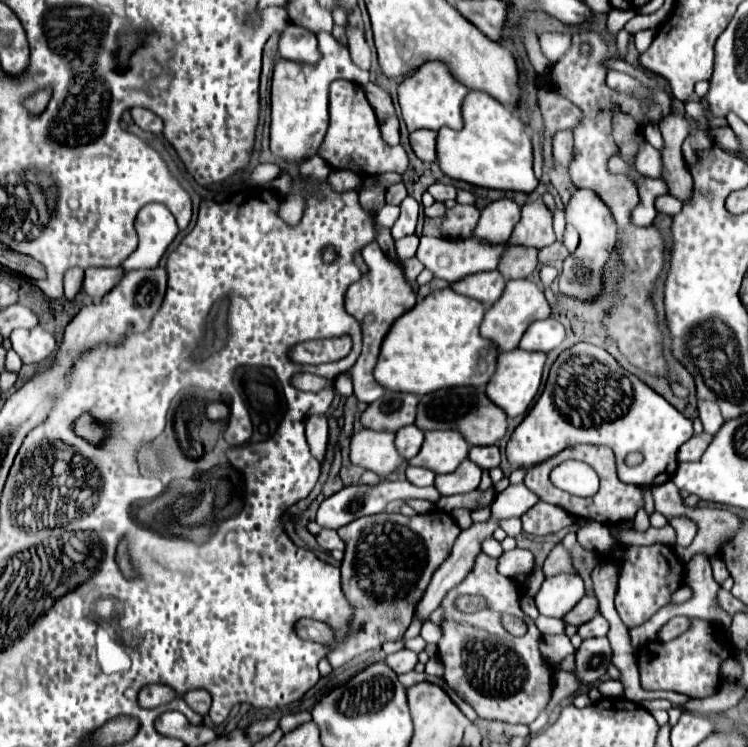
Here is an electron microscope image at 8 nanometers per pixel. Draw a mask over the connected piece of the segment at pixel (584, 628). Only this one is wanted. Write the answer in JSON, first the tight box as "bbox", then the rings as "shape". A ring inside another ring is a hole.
{"bbox":[579,614,609,638],"shape":[[[597,614],[593,620],[589,620],[587,624],[581,624],[579,626],[579,636],[581,638],[597,638],[597,636],[607,636],[607,632],[609,632],[609,622],[601,616],[601,614]]]}

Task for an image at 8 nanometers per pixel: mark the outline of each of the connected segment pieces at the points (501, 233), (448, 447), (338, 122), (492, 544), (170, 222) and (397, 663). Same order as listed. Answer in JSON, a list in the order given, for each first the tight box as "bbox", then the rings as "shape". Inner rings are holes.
[{"bbox":[473,198,521,244],"shape":[[[511,198],[495,200],[483,208],[473,236],[493,244],[507,242],[519,218],[521,218],[521,206],[515,200]]]},{"bbox":[409,430,469,474],"shape":[[[431,430],[425,432],[425,442],[409,464],[429,468],[435,474],[455,472],[455,468],[467,458],[469,448],[467,440],[463,440],[455,430]]]},{"bbox":[319,80,409,176],"shape":[[[335,80],[329,88],[329,128],[325,140],[319,148],[319,156],[333,168],[359,172],[361,176],[373,176],[379,172],[403,174],[409,168],[409,158],[405,148],[389,146],[381,138],[379,122],[373,108],[369,106],[361,86],[349,80]]]},{"bbox":[481,536,503,558],"shape":[[[489,536],[487,540],[483,540],[483,543],[481,544],[481,550],[483,550],[485,554],[493,556],[493,558],[499,558],[499,556],[503,554],[503,548],[501,546],[501,542],[495,540],[493,536]]]},{"bbox":[121,202,179,270],"shape":[[[159,202],[147,204],[139,210],[135,228],[139,234],[137,250],[121,264],[123,270],[137,270],[137,268],[155,268],[163,258],[167,246],[179,234],[179,226],[167,206]]]},{"bbox":[385,648,417,674],"shape":[[[403,648],[403,650],[395,652],[395,654],[389,654],[389,656],[385,658],[385,662],[387,662],[397,674],[405,674],[405,672],[411,672],[411,670],[415,668],[415,664],[417,664],[417,654],[415,654],[413,650]]]}]

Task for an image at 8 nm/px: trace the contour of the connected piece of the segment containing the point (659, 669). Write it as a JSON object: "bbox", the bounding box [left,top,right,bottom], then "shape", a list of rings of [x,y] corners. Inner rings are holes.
{"bbox":[637,620,731,698],"shape":[[[693,620],[691,628],[671,642],[659,642],[659,652],[639,650],[637,664],[641,674],[641,686],[645,690],[675,690],[691,698],[705,698],[717,692],[719,666],[731,656],[731,644],[721,628],[715,628],[703,620]]]}

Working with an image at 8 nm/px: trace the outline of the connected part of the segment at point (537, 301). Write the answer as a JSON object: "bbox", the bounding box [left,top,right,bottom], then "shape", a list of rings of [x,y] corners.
{"bbox":[481,278,551,352],"shape":[[[527,278],[525,280],[511,280],[511,282],[507,282],[503,296],[485,312],[481,334],[485,338],[491,338],[501,348],[501,352],[507,352],[511,348],[517,348],[521,336],[531,326],[531,322],[545,320],[549,316],[551,316],[551,308],[545,300],[545,294],[533,280],[527,280]]]}

